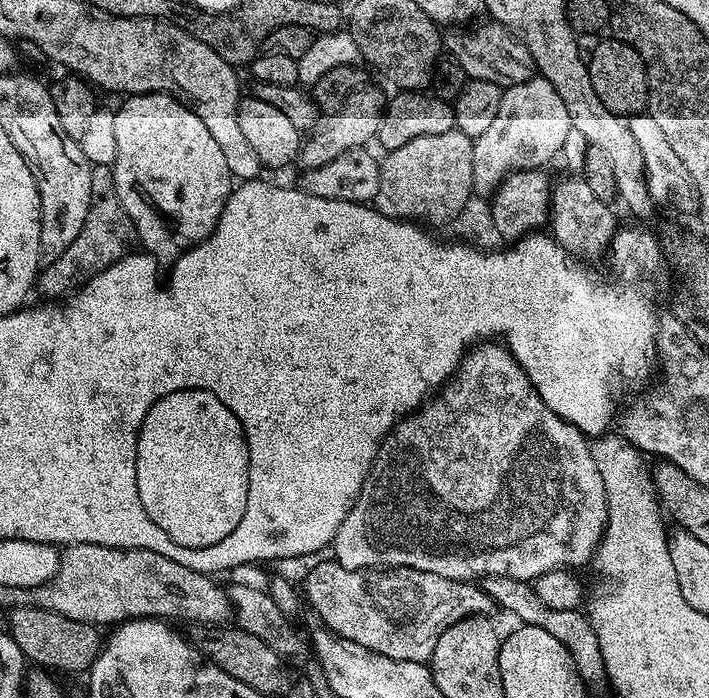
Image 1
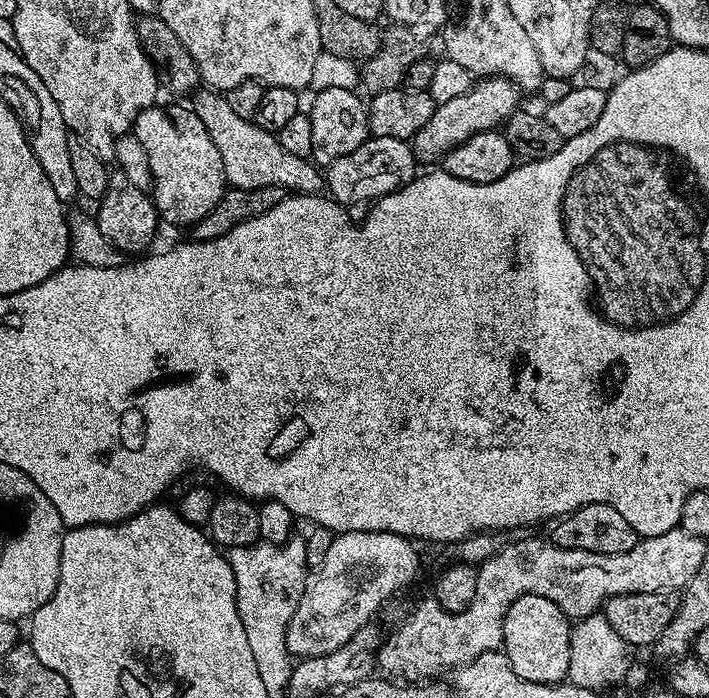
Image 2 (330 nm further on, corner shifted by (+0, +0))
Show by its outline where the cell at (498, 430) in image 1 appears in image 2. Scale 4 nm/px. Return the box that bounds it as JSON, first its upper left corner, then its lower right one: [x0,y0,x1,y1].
[284,532,420,657]

